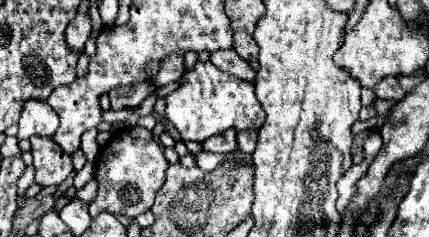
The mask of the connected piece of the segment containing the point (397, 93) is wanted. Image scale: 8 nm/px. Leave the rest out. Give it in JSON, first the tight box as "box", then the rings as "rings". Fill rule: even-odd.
{"box":[373,76,405,102],"rings":[[[385,76],[373,90],[377,98],[387,98],[387,100],[397,100],[397,102],[403,100],[405,96],[403,88],[399,88],[399,82],[393,80],[393,76]]]}

